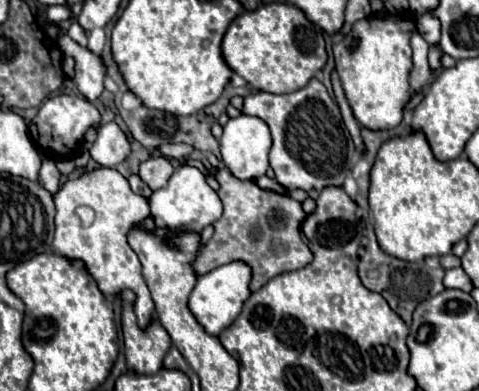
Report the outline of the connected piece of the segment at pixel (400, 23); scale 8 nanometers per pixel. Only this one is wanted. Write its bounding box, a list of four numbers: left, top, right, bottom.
[333,16,415,130]

